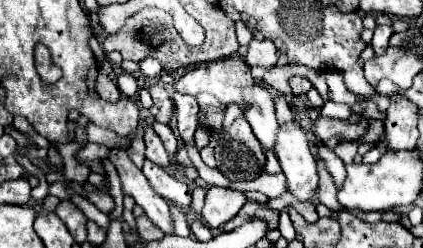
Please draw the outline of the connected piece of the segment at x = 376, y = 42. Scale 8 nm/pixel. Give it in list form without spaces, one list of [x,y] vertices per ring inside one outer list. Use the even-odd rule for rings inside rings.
[[[377,25],[375,27],[375,35],[371,39],[371,45],[375,49],[375,55],[383,55],[383,51],[387,49],[387,43],[389,43],[389,37],[391,35],[393,35],[391,25]]]

